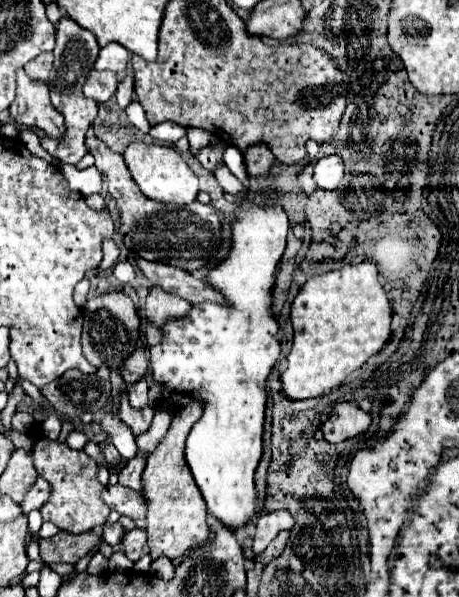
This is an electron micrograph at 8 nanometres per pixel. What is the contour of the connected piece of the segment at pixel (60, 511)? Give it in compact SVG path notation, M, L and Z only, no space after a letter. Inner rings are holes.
M37 414L37 422L35 426L31 428L31 434L33 434L33 440L35 440L35 448L33 448L33 458L35 458L35 469L39 476L49 480L53 492L51 492L51 498L41 506L41 516L45 522L51 522L55 524L59 530L65 530L65 532L73 532L73 534L81 534L81 532L87 532L87 530L97 530L101 528L105 522L107 522L107 516L109 516L109 506L103 502L101 498L101 492L105 490L105 486L97 480L97 462L87 456L83 450L71 450L67 444L59 444L59 442L51 442L47 440L45 436L39 436L39 422L41 422L41 414Z

